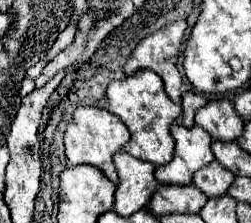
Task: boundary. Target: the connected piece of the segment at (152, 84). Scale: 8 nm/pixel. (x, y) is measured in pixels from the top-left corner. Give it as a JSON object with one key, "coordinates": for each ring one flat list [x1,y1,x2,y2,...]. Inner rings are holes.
{"coordinates":[[138,71,122,81,112,81,108,85,106,97,110,101,110,113,122,119,122,123,130,129,132,139,126,143,124,151,130,153,136,159,144,159,148,163,166,165,172,159,174,153,174,141,170,133,170,125,176,121,176,117,182,113,182,107,174,103,166,93,164,93,164,83,154,71]]}

